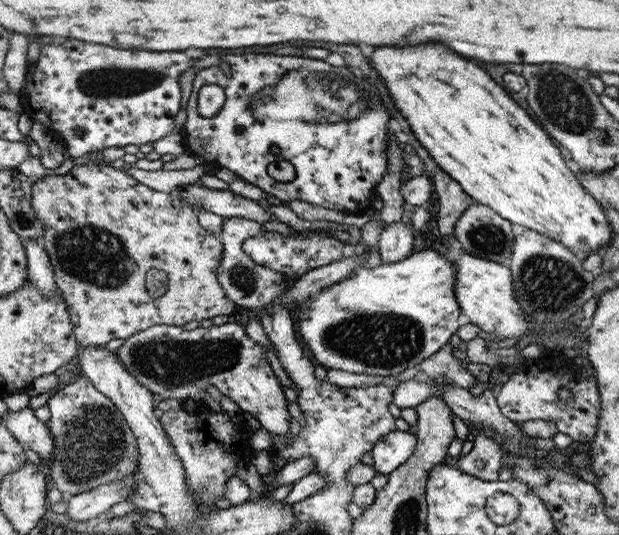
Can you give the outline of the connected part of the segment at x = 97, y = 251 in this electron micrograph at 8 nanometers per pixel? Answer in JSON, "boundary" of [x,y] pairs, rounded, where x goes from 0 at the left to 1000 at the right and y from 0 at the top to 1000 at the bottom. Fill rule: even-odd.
{"boundary":[[[163,305],[160,310],[142,308],[121,308],[108,323],[92,327],[89,321],[79,321],[79,327],[66,335],[53,335],[50,351],[48,381],[53,389],[58,407],[68,421],[68,464],[79,479],[81,495],[86,507],[86,520],[94,546],[102,553],[105,574],[108,574],[108,587],[115,602],[115,619],[118,630],[128,649],[137,647],[168,647],[183,634],[199,634],[212,630],[215,622],[239,615],[244,607],[283,607],[296,609],[304,600],[321,600],[325,596],[341,596],[347,589],[370,591],[378,581],[378,568],[363,555],[351,518],[347,518],[347,505],[354,497],[359,454],[354,443],[342,437],[339,432],[328,428],[317,407],[317,394],[312,393],[302,378],[289,372],[278,372],[271,361],[258,357],[247,357],[241,350],[234,350],[215,331],[208,331],[199,316],[192,314],[191,307]],[[241,503],[252,503],[263,507],[270,516],[270,540],[260,555],[244,559],[237,551],[234,540],[234,510]]]}

